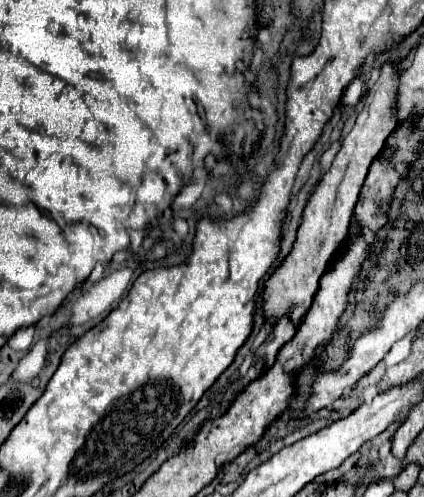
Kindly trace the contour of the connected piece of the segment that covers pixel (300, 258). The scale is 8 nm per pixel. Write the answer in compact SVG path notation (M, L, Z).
M388 61L382 65L378 81L372 85L372 89L366 95L364 107L356 117L356 123L352 131L342 139L342 147L330 167L330 171L322 177L318 187L314 189L304 215L302 223L296 233L296 241L292 251L284 257L280 267L274 269L274 273L264 281L264 289L260 293L262 299L262 313L268 323L280 321L280 315L286 315L292 311L292 319L296 323L306 315L310 309L312 297L318 289L318 279L326 271L330 259L336 255L336 251L342 247L346 235L350 217L354 213L354 205L358 201L358 193L364 185L366 173L374 157L384 147L384 141L396 127L396 103L398 103L398 85L400 85L402 69Z

